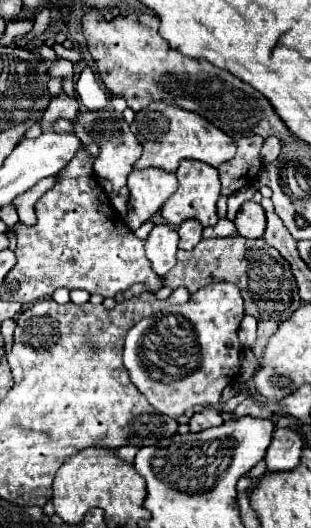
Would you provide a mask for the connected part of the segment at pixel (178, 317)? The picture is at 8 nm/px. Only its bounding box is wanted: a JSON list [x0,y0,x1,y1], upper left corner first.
[123,283,243,417]

